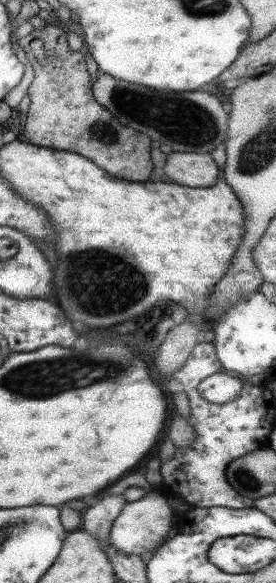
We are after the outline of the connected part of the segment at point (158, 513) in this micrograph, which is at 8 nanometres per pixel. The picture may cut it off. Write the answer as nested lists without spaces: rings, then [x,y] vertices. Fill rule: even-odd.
[[[150,491],[143,499],[130,501],[121,508],[119,515],[109,527],[107,542],[124,554],[143,555],[145,552],[155,551],[165,543],[165,536],[171,529],[175,529],[176,514],[165,503],[165,498],[157,495],[158,491]]]

